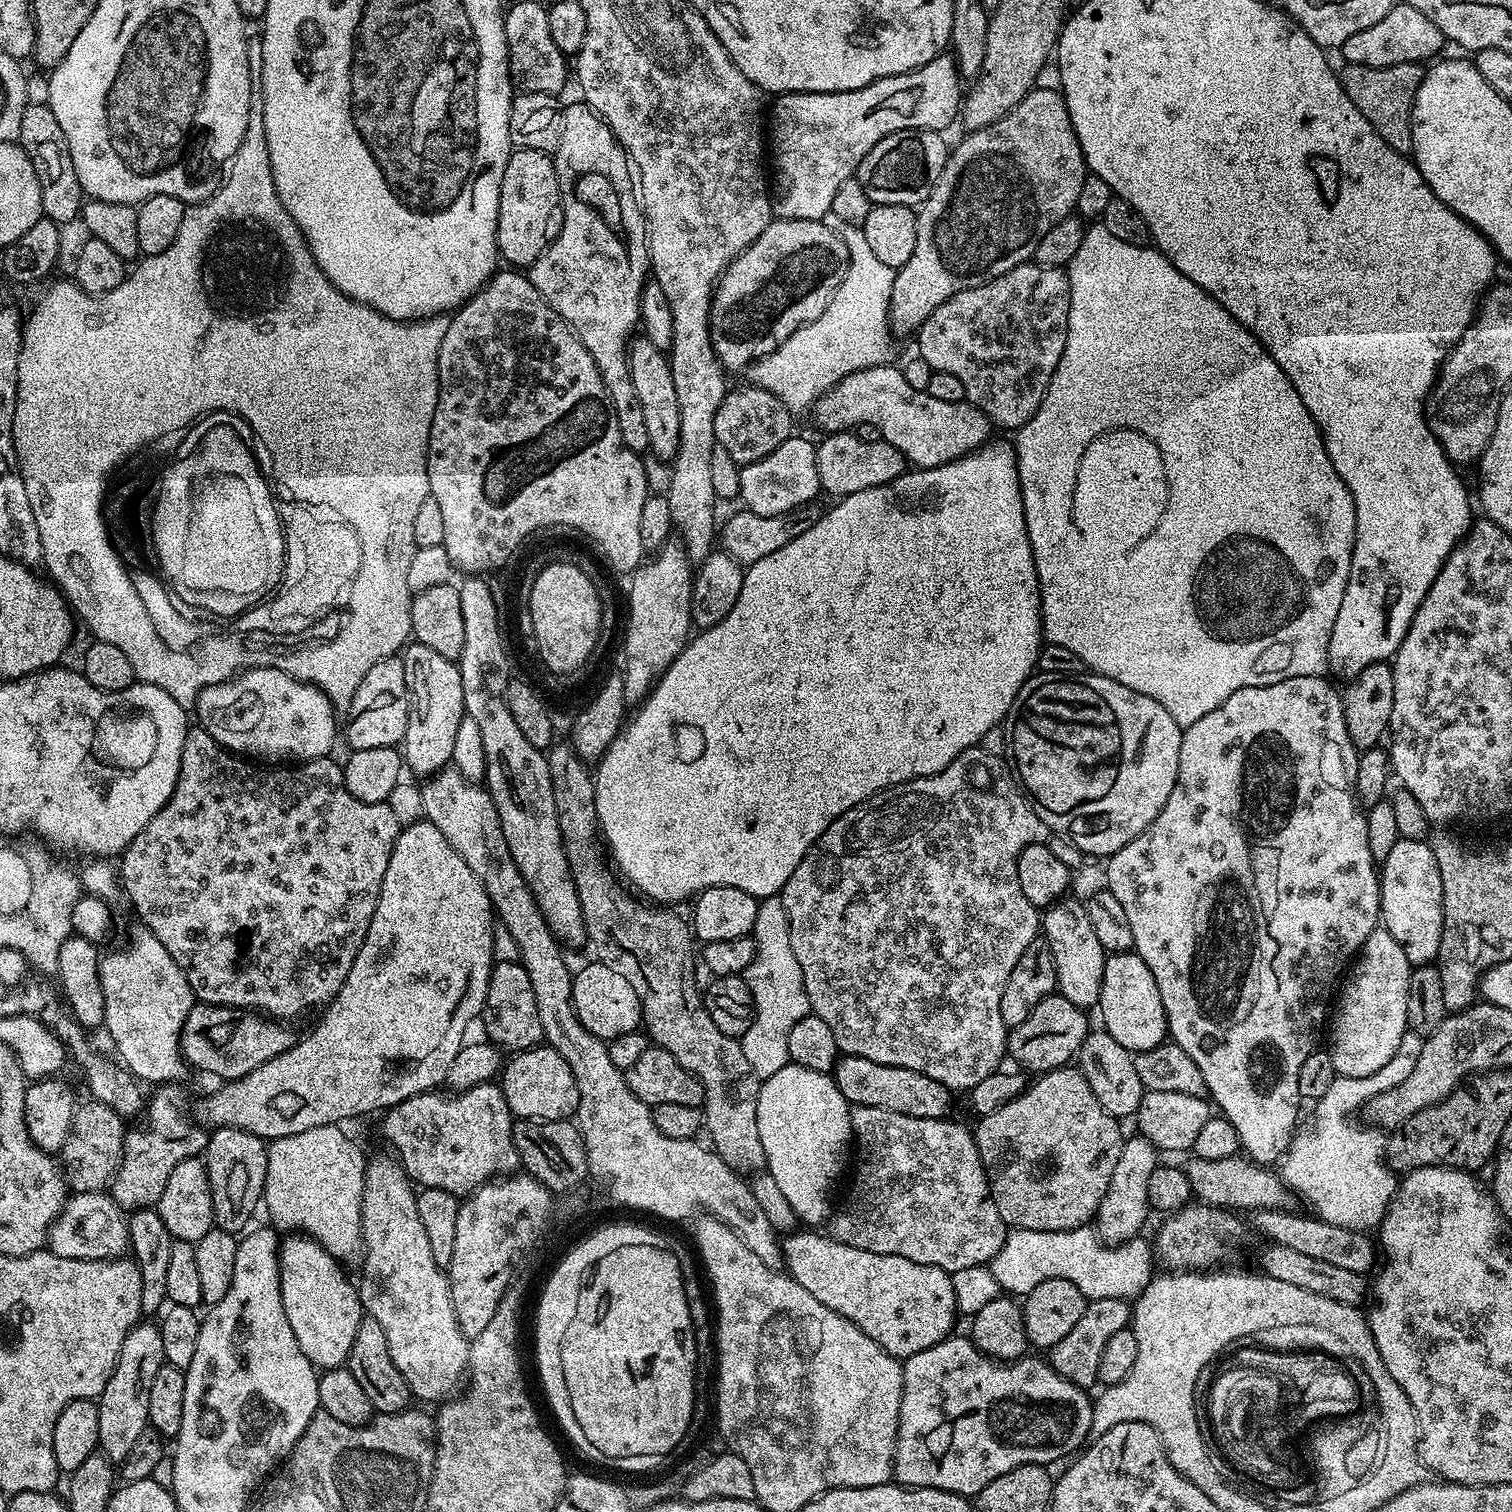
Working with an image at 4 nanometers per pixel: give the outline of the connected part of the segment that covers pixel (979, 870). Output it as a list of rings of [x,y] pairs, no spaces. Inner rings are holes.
[[[979,746],[960,752],[958,758],[954,758],[954,762],[950,762],[950,766],[946,766],[938,774],[919,776],[904,784],[894,784],[890,788],[884,788],[881,792],[875,792],[869,800],[855,804],[850,810],[846,810],[846,814],[842,814],[834,822],[830,822],[830,826],[818,837],[816,845],[809,850],[806,858],[802,858],[802,862],[798,862],[798,870],[794,870],[794,874],[790,874],[790,882],[786,882],[779,897],[786,906],[786,914],[790,922],[790,946],[794,946],[794,958],[798,958],[798,966],[802,966],[802,978],[806,986],[808,1001],[812,1007],[811,1015],[822,1018],[822,1022],[826,1022],[826,1026],[830,1026],[830,1034],[834,1034],[834,1042],[839,1046],[843,1055],[866,1058],[870,1062],[878,1062],[882,1066],[902,1066],[906,1070],[918,1070],[922,1074],[926,1074],[926,1078],[934,1078],[934,1082],[942,1082],[953,1090],[959,1090],[959,1088],[970,1090],[974,1086],[978,1086],[978,1082],[982,1082],[982,1078],[998,1071],[1003,1065],[1000,1063],[1006,1060],[1006,1041],[1009,1034],[1009,1029],[1005,1028],[1002,1022],[1002,990],[1006,990],[1006,982],[1010,982],[1010,973],[1014,971],[1014,966],[1018,966],[1018,958],[1022,958],[1022,954],[1026,951],[1026,946],[1030,946],[1030,942],[1037,940],[1038,933],[1042,928],[1042,916],[1039,909],[1035,908],[1033,903],[1026,898],[1022,893],[1022,886],[1019,885],[1018,858],[1022,854],[1022,850],[1026,850],[1026,846],[1047,844],[1049,835],[1046,822],[1042,822],[1042,818],[1038,818],[1038,814],[1034,814],[1034,810],[1024,797],[1024,793],[1020,791],[1020,786],[1016,783],[1016,778],[1012,774],[1007,759],[994,757]]]

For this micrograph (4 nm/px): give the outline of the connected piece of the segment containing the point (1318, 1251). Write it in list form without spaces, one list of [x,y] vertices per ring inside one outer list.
[[[1257,1208],[1251,1213],[1252,1224],[1265,1237],[1265,1241],[1278,1246],[1290,1246],[1290,1250],[1298,1250],[1309,1258],[1318,1258],[1321,1262],[1330,1262],[1334,1266],[1343,1266],[1346,1270],[1354,1270],[1361,1274],[1373,1271],[1372,1263],[1377,1263],[1378,1248],[1371,1235],[1355,1232],[1342,1226],[1334,1226],[1325,1220],[1316,1219],[1315,1215],[1299,1216],[1293,1210],[1281,1208]]]

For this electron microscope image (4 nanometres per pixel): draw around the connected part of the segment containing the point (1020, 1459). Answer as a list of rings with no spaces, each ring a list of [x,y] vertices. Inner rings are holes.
[[[953,1334],[947,1340],[907,1357],[903,1361],[904,1389],[902,1390],[902,1410],[898,1418],[896,1458],[892,1462],[892,1475],[895,1483],[909,1488],[946,1490],[959,1496],[974,1498],[983,1488],[990,1486],[990,1482],[994,1482],[994,1478],[1002,1478],[1002,1474],[1006,1474],[1006,1470],[1014,1470],[1018,1466],[1026,1466],[1027,1464],[1052,1466],[1055,1460],[1060,1460],[1063,1456],[1069,1455],[1068,1457],[1071,1457],[1089,1439],[1092,1431],[1093,1397],[1091,1395],[1088,1397],[1089,1393],[1085,1389],[1079,1388],[1074,1382],[1063,1380],[1052,1369],[1052,1365],[1048,1363],[1047,1359],[1040,1357],[1039,1360],[1038,1357],[1032,1355],[1036,1354],[1025,1354],[1018,1360],[1007,1362],[992,1360],[986,1353],[976,1348],[976,1345],[967,1335]]]

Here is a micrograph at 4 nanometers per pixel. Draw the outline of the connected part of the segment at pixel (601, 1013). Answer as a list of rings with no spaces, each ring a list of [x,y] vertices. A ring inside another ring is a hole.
[[[599,962],[591,963],[572,977],[572,1005],[578,1022],[582,1022],[582,1026],[590,1030],[590,1034],[605,1042],[637,1031],[642,1021],[638,994],[634,994],[634,986],[630,986],[630,982],[622,978],[622,974],[610,970],[610,966]]]

